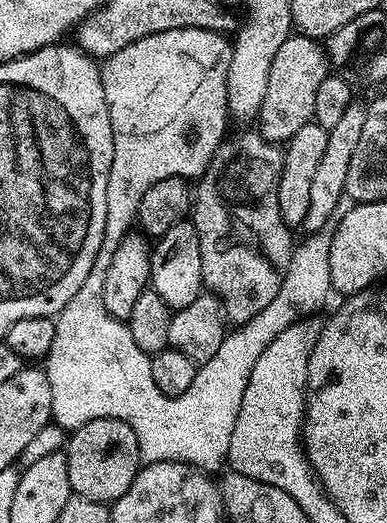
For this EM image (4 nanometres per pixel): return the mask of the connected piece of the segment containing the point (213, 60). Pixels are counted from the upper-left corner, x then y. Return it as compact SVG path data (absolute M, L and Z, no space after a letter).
M174 29L157 31L157 35L145 35L145 39L137 39L137 43L121 47L121 51L102 62L109 123L113 127L113 163L105 199L105 235L97 251L97 259L89 275L85 275L85 283L77 287L77 295L73 295L73 299L65 303L62 313L55 317L53 347L49 347L45 358L49 383L53 387L51 415L54 424L60 429L74 431L93 419L116 417L133 427L133 435L137 435L139 444L139 455L144 462L184 461L208 475L215 475L215 472L218 474L227 465L229 439L233 439L233 423L237 423L237 411L241 411L241 395L245 395L249 375L253 375L253 363L261 359L261 351L265 351L265 347L269 347L269 343L273 343L273 339L277 339L277 335L281 335L285 327L304 317L318 314L318 309L326 303L327 296L332 296L333 293L329 275L329 247L335 233L327 233L326 227L323 227L310 234L304 245L298 244L294 248L289 267L282 274L281 287L276 297L269 302L269 307L264 307L258 315L253 315L253 319L232 328L221 347L217 347L217 355L196 368L193 387L176 397L165 395L159 390L157 383L153 383L151 357L141 351L137 343L133 343L133 335L126 324L105 311L105 271L109 271L116 244L130 234L136 224L141 195L145 195L145 191L149 191L153 183L161 183L161 179L202 177L217 147L228 136L227 72L231 52L232 42L222 33L204 29Z

